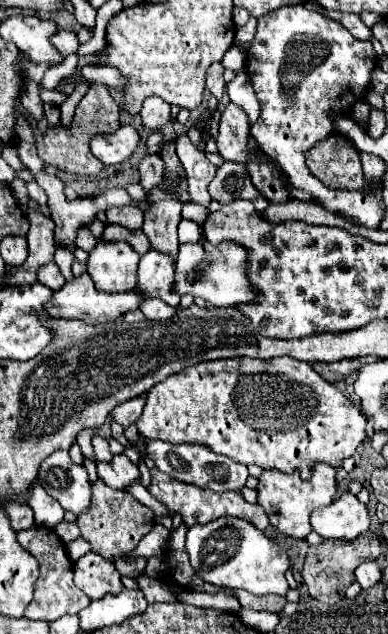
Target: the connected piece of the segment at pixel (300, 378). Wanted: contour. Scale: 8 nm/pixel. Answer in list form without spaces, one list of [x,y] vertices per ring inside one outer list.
[[[289,356],[269,360],[237,357],[193,364],[147,392],[147,404],[137,420],[137,428],[145,438],[171,444],[203,444],[247,466],[257,464],[283,472],[297,468],[303,478],[309,476],[309,466],[315,462],[327,462],[333,468],[341,466],[341,460],[353,456],[367,436],[367,420],[359,408],[331,382],[323,380],[311,364]]]

